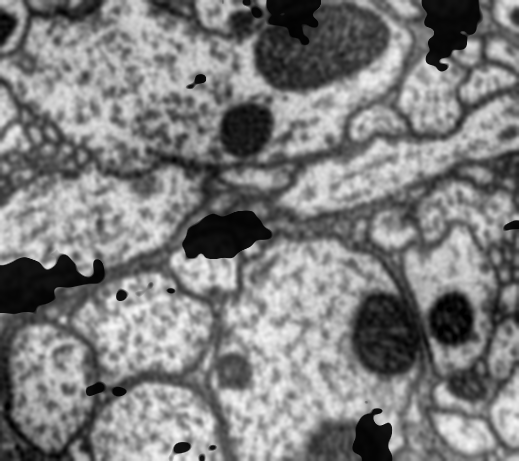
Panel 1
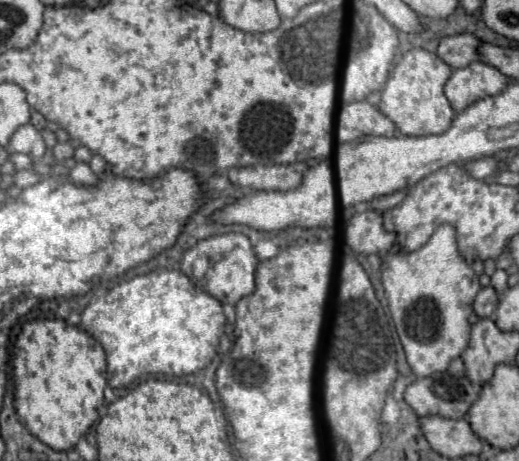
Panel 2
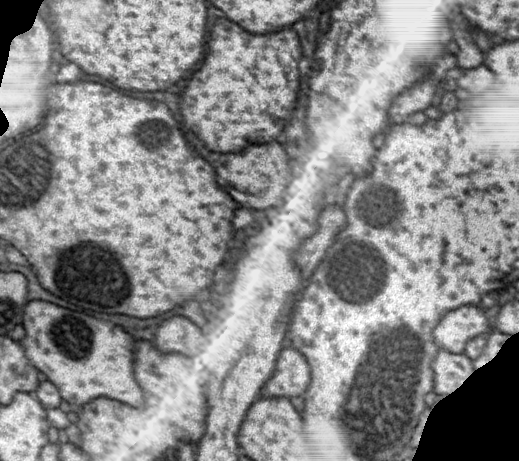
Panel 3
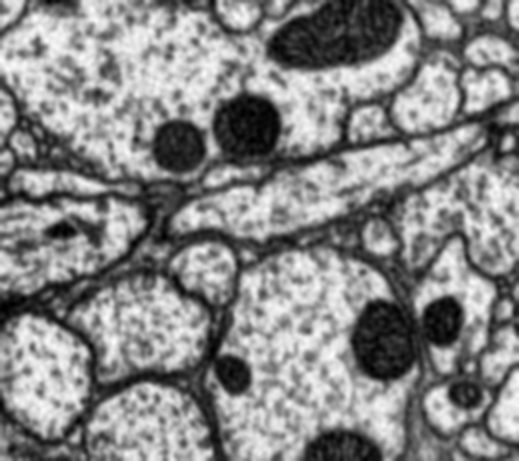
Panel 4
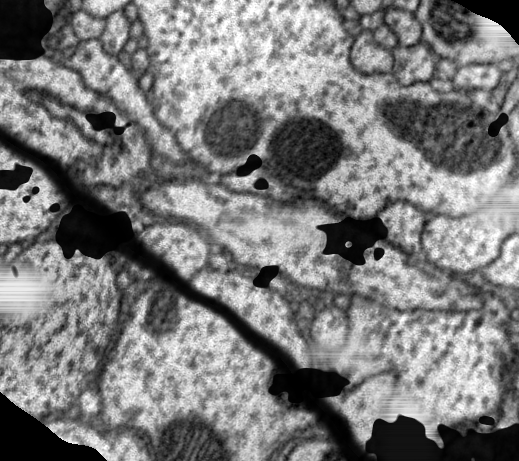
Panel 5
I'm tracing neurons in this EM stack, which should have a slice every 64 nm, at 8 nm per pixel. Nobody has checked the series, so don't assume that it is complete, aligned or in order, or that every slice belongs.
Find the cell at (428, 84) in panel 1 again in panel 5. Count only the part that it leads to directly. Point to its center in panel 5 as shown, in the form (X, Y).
(461, 245)

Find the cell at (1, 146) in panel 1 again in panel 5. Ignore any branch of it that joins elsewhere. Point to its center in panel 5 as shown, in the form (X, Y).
(114, 38)

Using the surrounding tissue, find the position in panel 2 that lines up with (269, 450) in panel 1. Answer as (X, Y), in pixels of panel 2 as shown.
(290, 450)

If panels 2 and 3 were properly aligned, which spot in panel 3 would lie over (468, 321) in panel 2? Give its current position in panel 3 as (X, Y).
(45, 374)

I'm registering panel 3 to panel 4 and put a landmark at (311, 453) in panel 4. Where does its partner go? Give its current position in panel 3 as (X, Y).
(42, 151)

